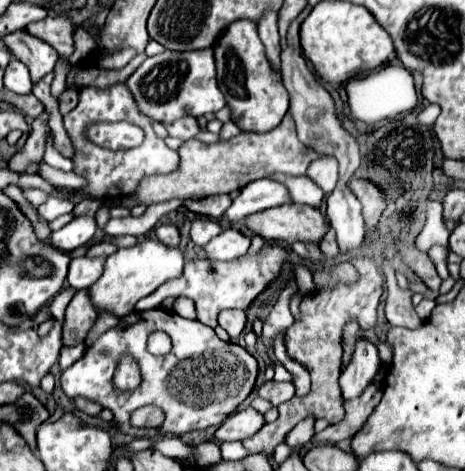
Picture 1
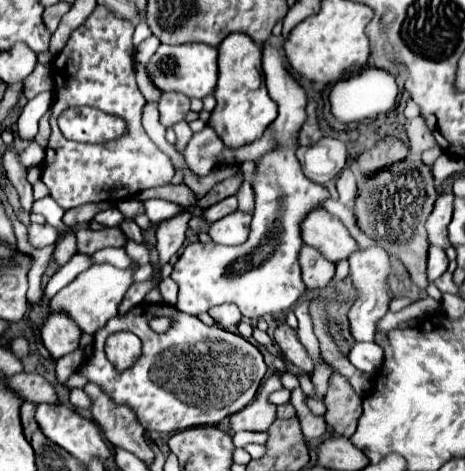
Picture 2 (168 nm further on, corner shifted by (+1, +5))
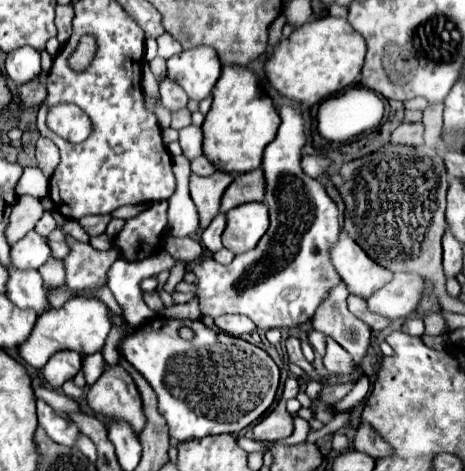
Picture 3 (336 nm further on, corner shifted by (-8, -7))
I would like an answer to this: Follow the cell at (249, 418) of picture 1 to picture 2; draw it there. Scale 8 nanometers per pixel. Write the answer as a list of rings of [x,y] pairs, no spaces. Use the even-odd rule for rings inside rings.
[[[275,372],[265,380],[265,386],[259,388],[253,402],[249,402],[243,410],[237,414],[231,414],[231,430],[267,430],[273,420],[277,418],[277,406],[269,402],[269,394],[275,390],[281,390],[281,376]]]

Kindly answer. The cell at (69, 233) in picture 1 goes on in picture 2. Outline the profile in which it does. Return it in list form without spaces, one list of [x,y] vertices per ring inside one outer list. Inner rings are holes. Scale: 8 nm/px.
[[[29,224],[27,226],[27,240],[33,248],[43,248],[49,244],[55,244],[57,230],[49,224]]]

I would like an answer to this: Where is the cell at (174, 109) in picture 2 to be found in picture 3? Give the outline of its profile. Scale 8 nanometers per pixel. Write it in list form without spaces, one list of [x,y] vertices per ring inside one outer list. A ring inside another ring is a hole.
[[[170,80],[160,82],[160,96],[162,96],[162,104],[168,112],[178,112],[188,106],[188,96],[180,90],[178,84],[172,84]]]

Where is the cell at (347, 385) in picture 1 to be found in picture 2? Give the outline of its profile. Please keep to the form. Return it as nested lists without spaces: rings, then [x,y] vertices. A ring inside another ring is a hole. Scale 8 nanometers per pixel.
[[[375,246],[375,248],[355,252],[355,256],[351,256],[349,264],[351,264],[351,282],[353,282],[355,290],[357,290],[357,300],[353,302],[353,306],[349,310],[351,334],[353,334],[353,338],[357,342],[373,342],[375,340],[375,322],[379,318],[383,318],[387,308],[389,308],[387,280],[389,280],[391,272],[393,272],[391,258],[383,248]]]

